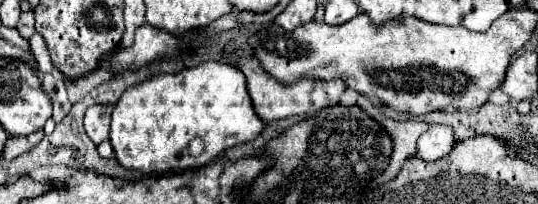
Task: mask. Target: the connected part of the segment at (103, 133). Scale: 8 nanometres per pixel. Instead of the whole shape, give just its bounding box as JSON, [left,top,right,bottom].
[85,106,113,146]

